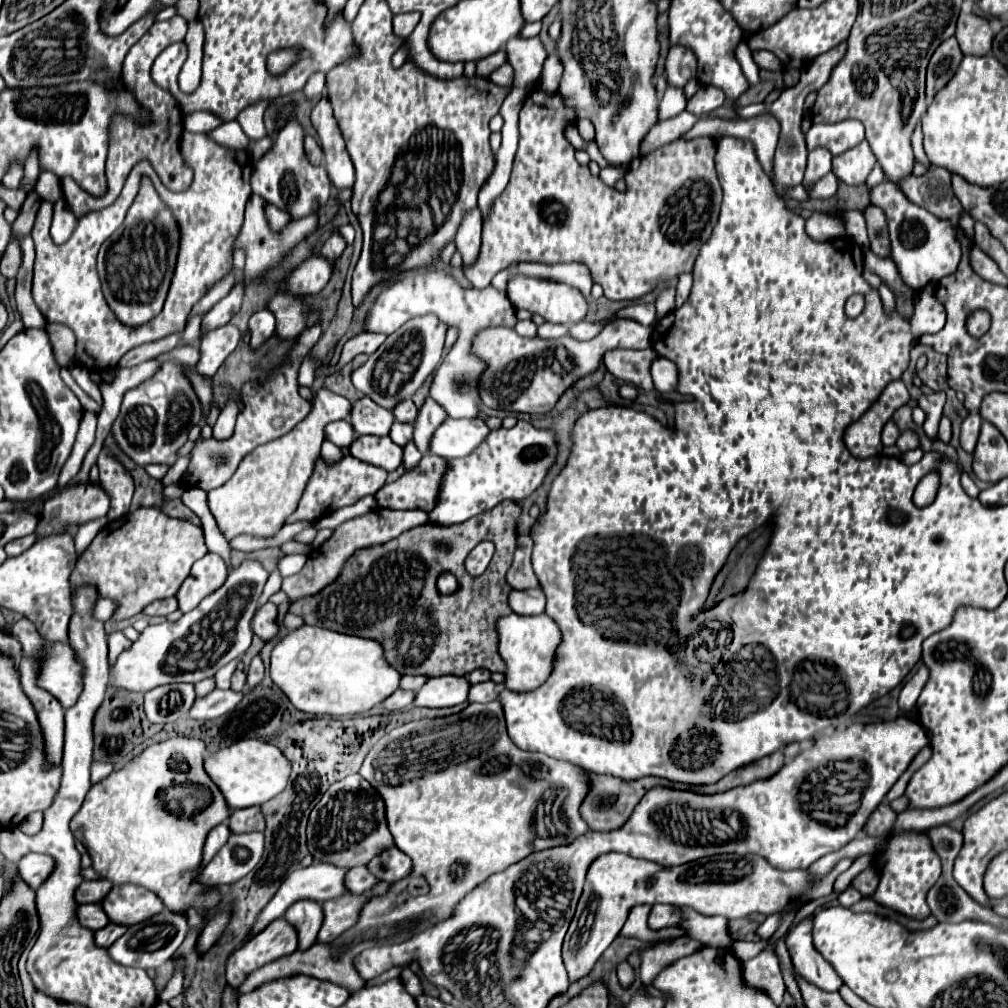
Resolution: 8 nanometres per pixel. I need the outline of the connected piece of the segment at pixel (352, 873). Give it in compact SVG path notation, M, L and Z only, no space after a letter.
M354 867L346 875L346 887L352 893L366 893L378 883L380 883L380 879L366 867Z

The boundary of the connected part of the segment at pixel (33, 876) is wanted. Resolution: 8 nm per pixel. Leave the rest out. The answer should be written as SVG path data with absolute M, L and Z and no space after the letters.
M28 853L18 861L18 875L28 883L30 889L38 889L40 883L50 875L54 861L48 855Z

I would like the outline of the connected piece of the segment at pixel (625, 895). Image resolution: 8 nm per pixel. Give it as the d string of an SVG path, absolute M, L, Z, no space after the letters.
M604 853L588 867L574 919L564 937L562 957L568 977L576 981L594 967L594 961L610 947L630 909L636 905L678 903L704 915L724 915L728 919L740 919L752 913L770 915L790 899L810 899L810 893L832 893L836 877L850 865L852 859L842 859L826 877L812 881L802 869L778 871L756 855L714 855L678 867L662 867L624 853Z

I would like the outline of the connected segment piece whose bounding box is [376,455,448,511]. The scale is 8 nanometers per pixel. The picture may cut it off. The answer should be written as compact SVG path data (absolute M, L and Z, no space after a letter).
M422 457L414 469L376 493L378 505L388 509L432 511L432 505L436 505L436 489L440 489L440 477L444 477L444 465L448 465L444 457Z

